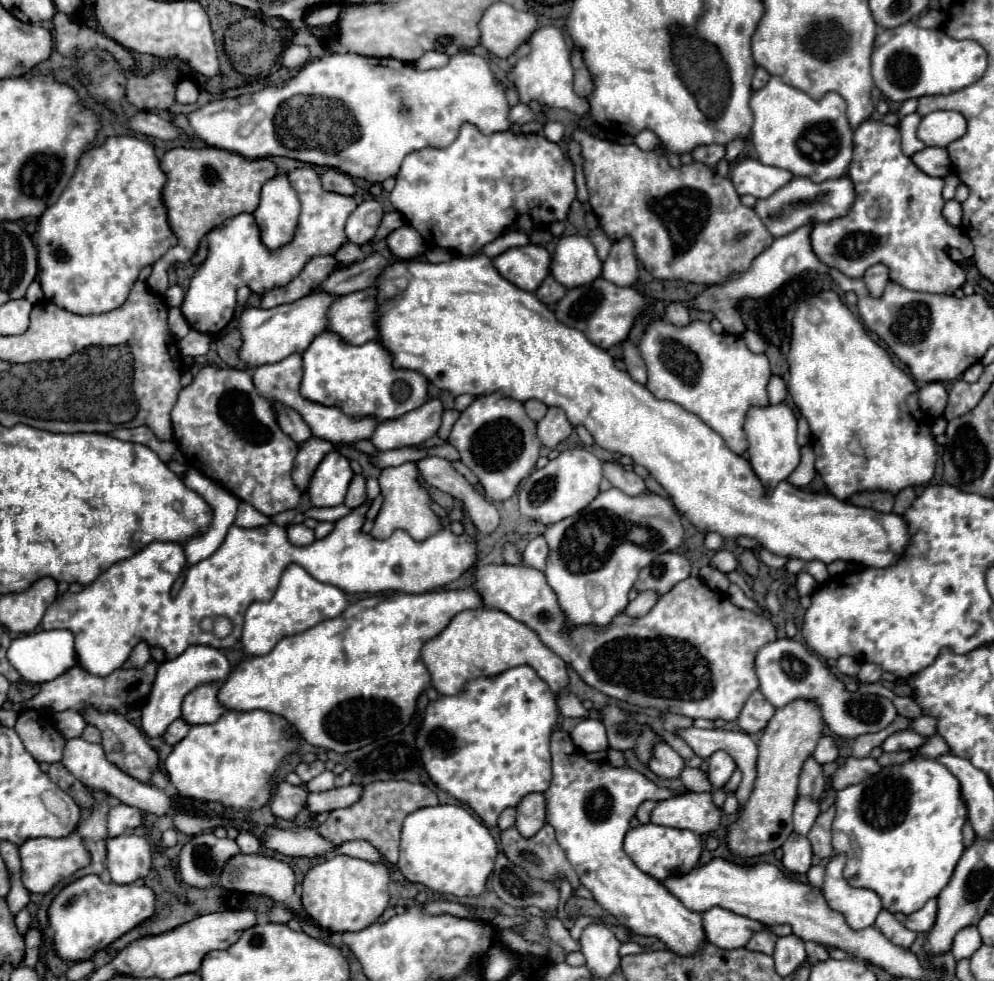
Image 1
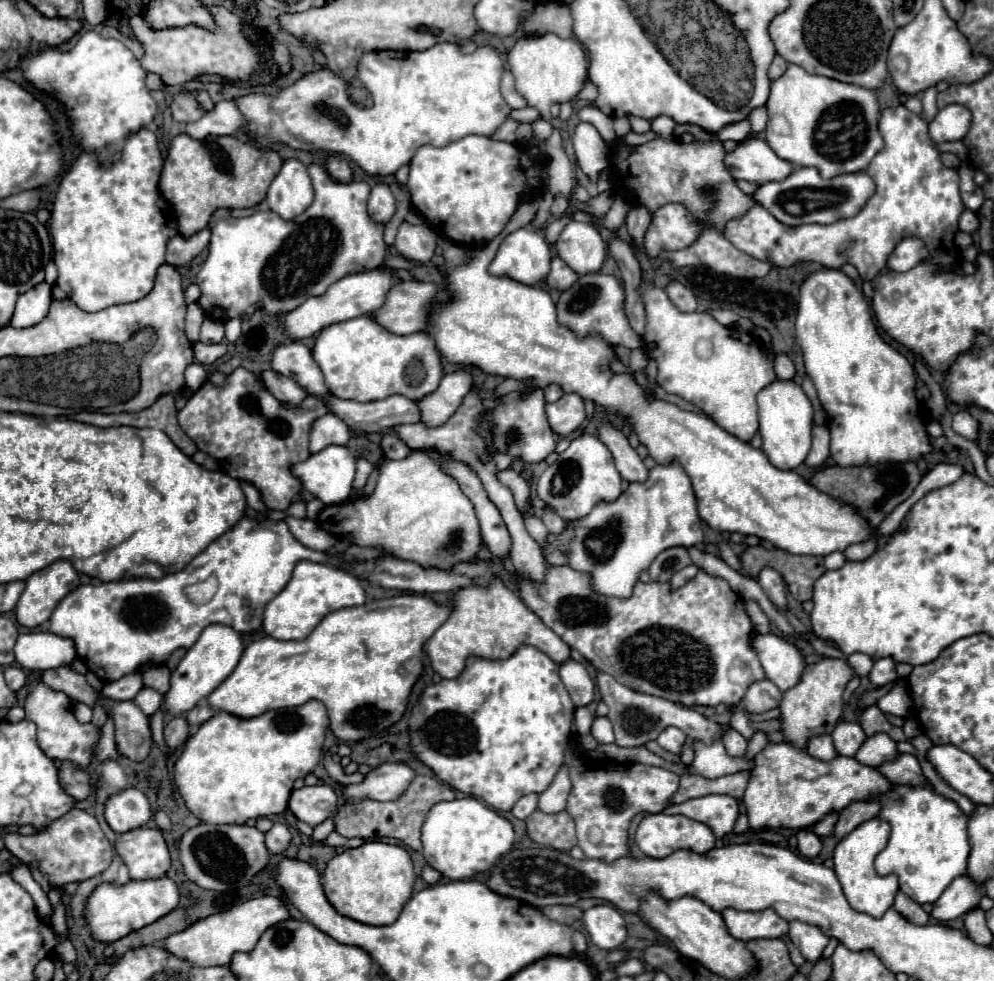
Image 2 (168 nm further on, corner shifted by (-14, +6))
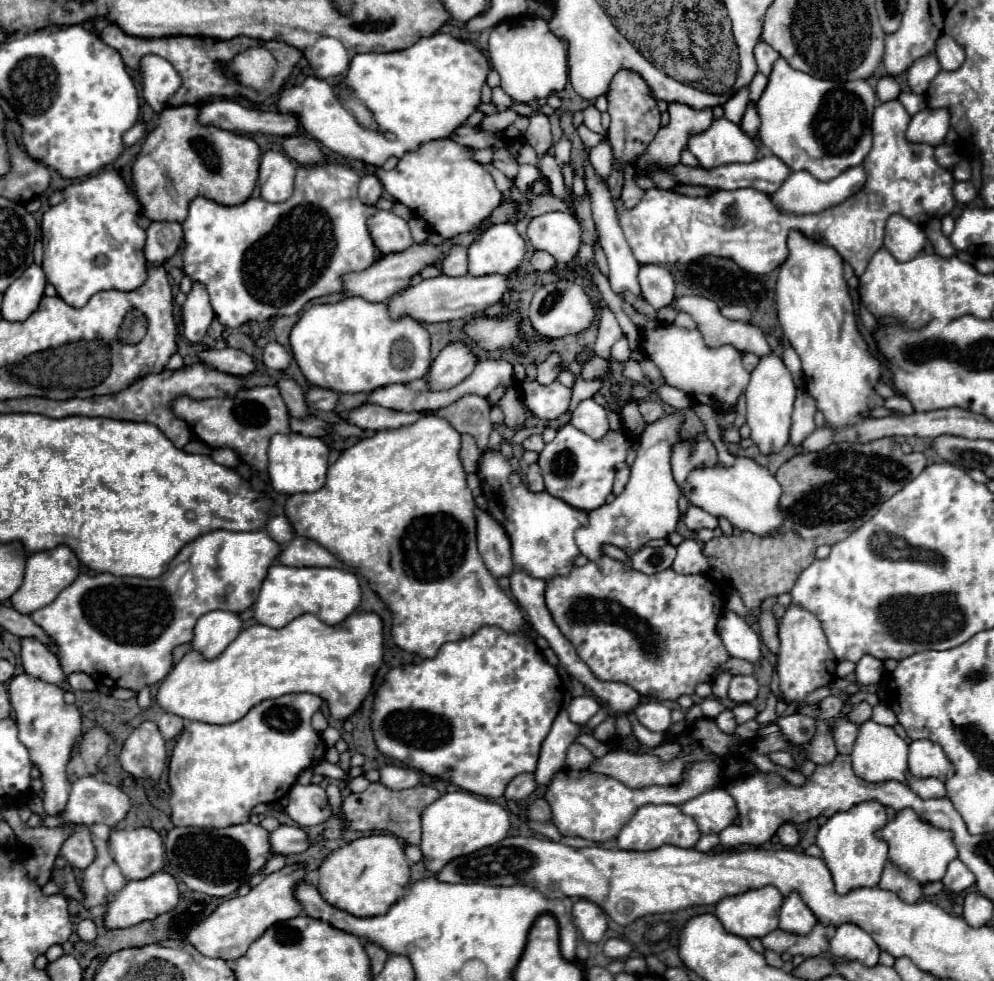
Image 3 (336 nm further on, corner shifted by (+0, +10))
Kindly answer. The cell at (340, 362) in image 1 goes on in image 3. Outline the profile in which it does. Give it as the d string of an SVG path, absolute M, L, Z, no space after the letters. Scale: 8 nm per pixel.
M342 298L336 304L308 308L292 328L290 348L312 386L340 394L372 392L388 384L408 384L424 378L432 362L430 336L422 324L416 324L416 320L392 320L386 304L372 304L364 298Z

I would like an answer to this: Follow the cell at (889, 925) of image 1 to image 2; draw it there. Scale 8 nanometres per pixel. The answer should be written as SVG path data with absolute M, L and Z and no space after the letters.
M898 892L896 894L896 900L894 900L894 908L904 916L904 918L908 918L910 922L914 922L914 924L928 924L928 914L926 914L926 910L918 904L918 902L914 902L912 898L908 898L904 892Z

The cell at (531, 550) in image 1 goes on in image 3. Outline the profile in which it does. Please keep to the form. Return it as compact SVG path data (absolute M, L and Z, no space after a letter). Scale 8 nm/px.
M530 464L528 474L526 474L526 484L528 484L530 492L534 492L534 494L542 494L544 492L544 482L542 482L538 464Z

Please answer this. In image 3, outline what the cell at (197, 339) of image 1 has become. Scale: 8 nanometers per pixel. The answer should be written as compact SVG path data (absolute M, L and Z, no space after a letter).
M192 284L192 290L184 302L182 308L182 326L184 326L184 338L192 344L200 342L206 336L208 326L214 320L212 306L208 302L208 294L200 284Z

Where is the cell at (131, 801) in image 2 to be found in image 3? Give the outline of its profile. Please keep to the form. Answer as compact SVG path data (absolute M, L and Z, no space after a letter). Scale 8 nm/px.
M82 776L70 788L70 800L68 800L66 812L62 812L58 816L46 816L44 814L42 820L44 820L44 826L48 826L48 828L58 826L58 822L62 822L62 820L74 822L74 824L86 824L86 826L106 824L106 826L114 828L118 822L122 822L126 818L130 806L132 806L130 798L128 798L128 794L120 786L96 780L96 776Z

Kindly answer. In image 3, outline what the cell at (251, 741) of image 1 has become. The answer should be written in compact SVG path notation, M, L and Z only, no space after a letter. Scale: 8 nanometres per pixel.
M286 694L276 700L256 704L244 718L224 726L206 722L186 722L168 764L170 810L174 826L226 828L248 820L250 810L258 804L278 802L296 782L298 774L324 758L326 746L310 726L314 712L322 706L322 698L314 694Z

